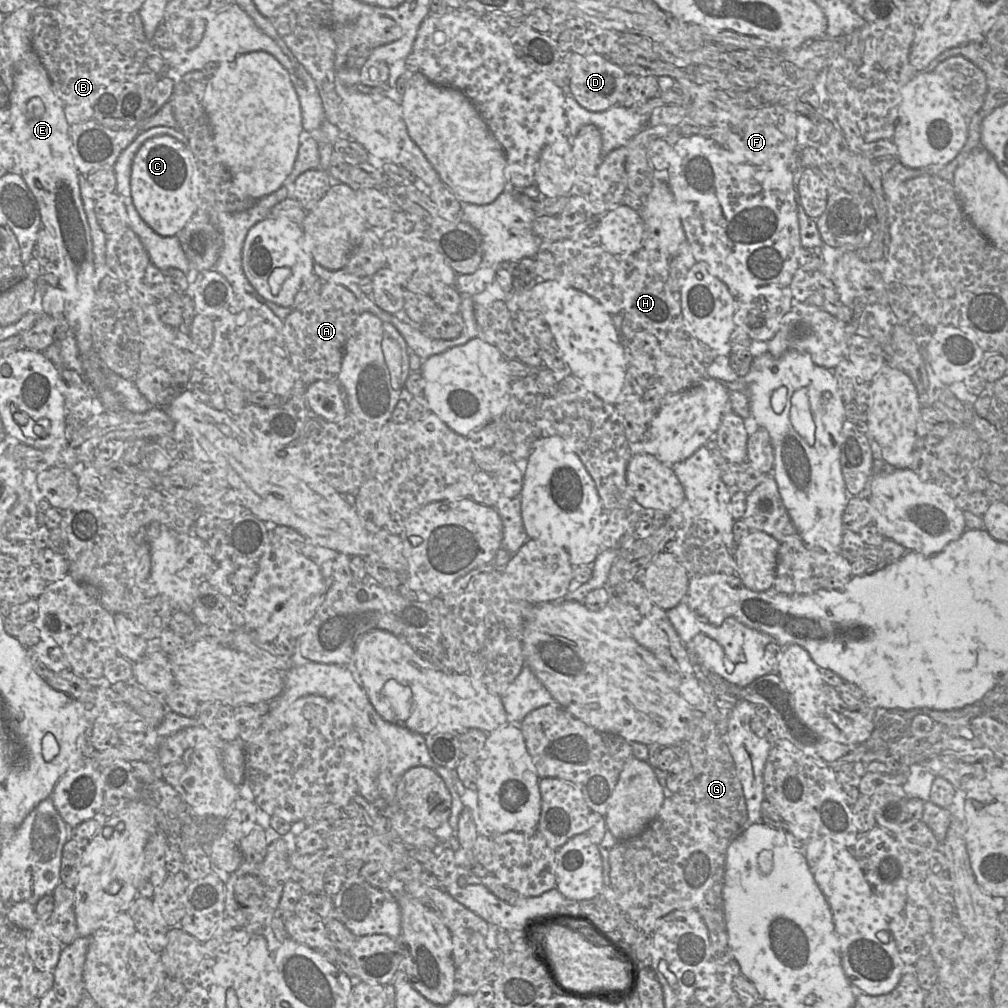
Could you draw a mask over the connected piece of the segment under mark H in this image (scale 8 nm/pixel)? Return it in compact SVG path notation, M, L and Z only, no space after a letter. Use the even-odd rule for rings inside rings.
M646 231L641 249L621 255L632 255L635 259L634 270L627 276L617 256L609 253L602 246L586 247L570 238L555 242L541 242L534 259L539 282L556 280L583 291L597 300L609 314L621 314L624 319L630 321L635 331L642 331L638 332L628 344L623 343L629 353L629 368L622 395L624 400L613 404L617 408L627 439L631 443L639 443L650 438L651 421L660 409L662 400L667 395L683 391L706 378L707 365L698 361L692 353L690 347L692 334L689 332L689 325L686 324L682 315L674 315L674 300L680 299L680 293L670 290L671 259L659 250L655 240L646 237Z

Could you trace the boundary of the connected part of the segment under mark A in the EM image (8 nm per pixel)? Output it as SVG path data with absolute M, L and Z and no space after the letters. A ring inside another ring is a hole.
M323 283L320 293L310 304L297 306L284 321L255 296L235 293L229 306L213 319L214 339L208 351L195 344L190 335L177 329L173 330L173 344L186 354L192 368L216 380L225 400L225 408L238 416L248 404L246 392L272 393L288 398L293 388L294 391L306 391L307 387L316 381L338 382L345 344L350 336L350 329L361 313L362 307L355 295L347 288L332 283Z

